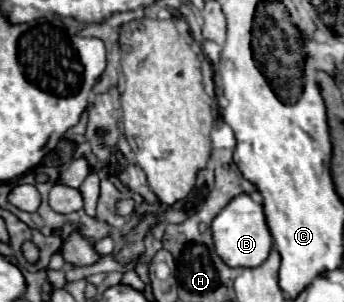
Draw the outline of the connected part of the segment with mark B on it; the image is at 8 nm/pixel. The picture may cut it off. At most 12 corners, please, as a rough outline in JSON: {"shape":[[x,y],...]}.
{"shape":[[241,194],[211,224],[229,268],[255,268],[271,252],[263,206]]}

